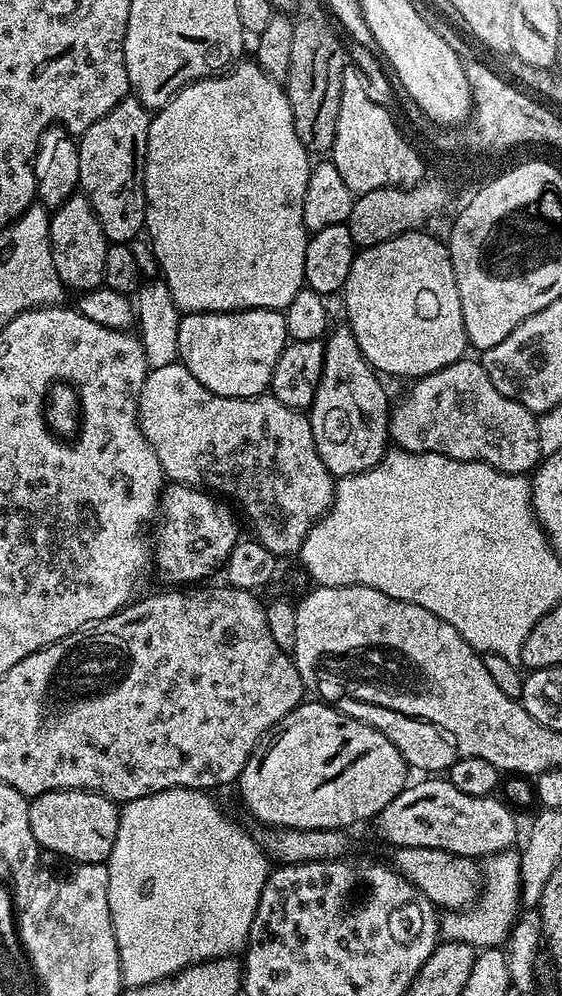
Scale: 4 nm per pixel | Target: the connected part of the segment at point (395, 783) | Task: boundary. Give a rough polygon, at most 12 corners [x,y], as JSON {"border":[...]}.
{"border":[[299,704],[238,777],[271,829],[348,830],[409,783],[374,726]]}

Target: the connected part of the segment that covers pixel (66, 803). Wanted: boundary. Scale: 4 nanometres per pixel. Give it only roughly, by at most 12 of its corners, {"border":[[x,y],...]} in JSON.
{"border":[[96,792],[31,797],[41,849],[107,861],[120,808]]}

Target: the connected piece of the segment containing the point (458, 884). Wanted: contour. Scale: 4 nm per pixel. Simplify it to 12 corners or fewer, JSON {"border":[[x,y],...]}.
{"border":[[393,847],[391,867],[437,909],[466,909],[481,894],[471,856]]}

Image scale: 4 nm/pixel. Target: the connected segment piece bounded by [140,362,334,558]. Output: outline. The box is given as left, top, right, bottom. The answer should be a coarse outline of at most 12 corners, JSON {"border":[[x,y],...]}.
{"border":[[149,371],[171,483],[229,496],[273,557],[332,505],[311,419]]}

